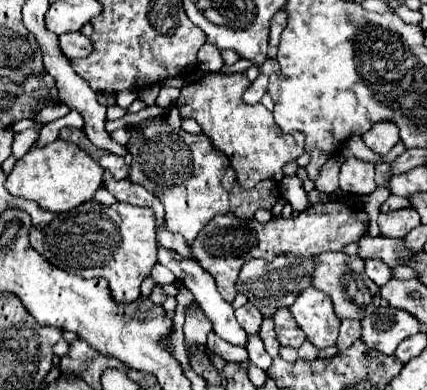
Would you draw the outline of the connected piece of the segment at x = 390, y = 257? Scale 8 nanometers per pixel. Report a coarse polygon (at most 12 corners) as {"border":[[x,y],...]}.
{"border":[[361,236],[359,258],[391,268],[411,258],[401,238]]}

